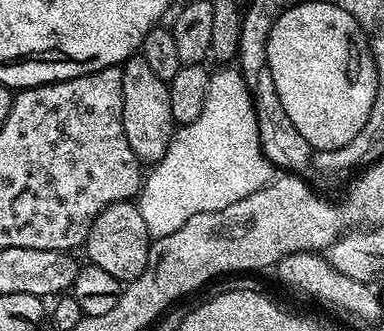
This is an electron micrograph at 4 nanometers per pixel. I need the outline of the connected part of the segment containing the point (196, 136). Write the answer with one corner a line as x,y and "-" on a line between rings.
218,67
210,74
208,95
204,99
204,111
192,123
181,126
170,141
168,151
145,174
141,190
136,198
140,215
148,227
151,238
172,235
192,215
220,211
256,191
260,191
276,176
275,166
262,153
258,138
258,124
254,114
254,103
251,90
237,67

